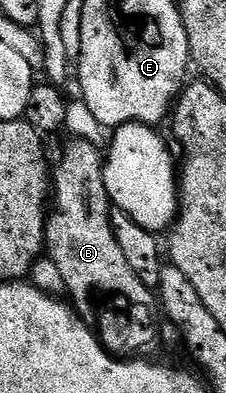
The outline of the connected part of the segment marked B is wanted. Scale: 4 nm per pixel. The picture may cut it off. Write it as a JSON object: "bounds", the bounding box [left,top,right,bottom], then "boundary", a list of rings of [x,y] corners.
{"bounds":[45,139,159,359],"boundary":[[[78,139],[68,140],[68,145],[59,153],[59,158],[54,158],[53,168],[50,170],[51,183],[53,186],[53,204],[49,209],[47,219],[47,232],[45,234],[45,253],[51,258],[53,263],[57,263],[57,268],[61,271],[61,276],[65,279],[65,287],[67,288],[66,296],[69,298],[70,304],[73,306],[74,312],[88,325],[90,332],[99,338],[106,352],[114,355],[119,359],[135,359],[140,355],[147,355],[151,348],[155,345],[155,340],[159,337],[159,325],[155,322],[155,297],[152,290],[145,283],[141,283],[141,279],[137,279],[137,275],[133,275],[133,267],[129,267],[129,263],[125,260],[125,255],[121,252],[121,247],[117,247],[117,239],[113,235],[111,227],[111,211],[112,204],[107,196],[107,188],[103,182],[104,158],[101,156],[100,150],[88,141]]]}

